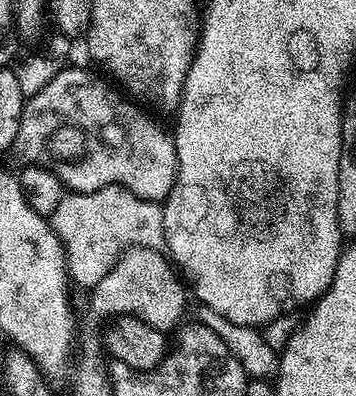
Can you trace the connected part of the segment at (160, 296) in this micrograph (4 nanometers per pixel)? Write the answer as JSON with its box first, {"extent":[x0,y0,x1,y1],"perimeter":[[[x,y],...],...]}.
{"extent":[90,245,188,332],"perimeter":[[[139,245],[128,248],[110,273],[106,273],[106,277],[102,277],[102,281],[98,281],[98,285],[90,291],[94,314],[107,317],[134,315],[162,332],[167,332],[168,327],[175,328],[181,322],[179,319],[183,317],[184,306],[188,303],[187,294],[185,280],[178,274],[169,256],[163,250]]]}

